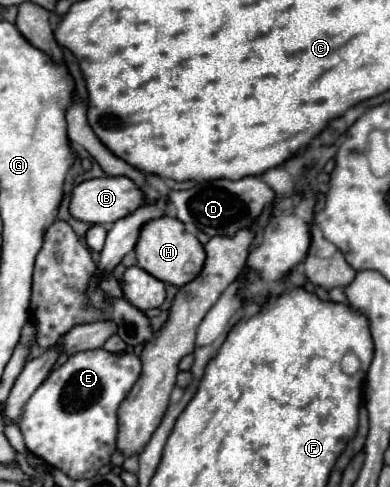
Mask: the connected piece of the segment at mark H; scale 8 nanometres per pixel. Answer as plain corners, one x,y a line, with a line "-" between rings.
160,216
160,218
146,222
140,228
140,236
138,236
134,250
136,250
138,266
142,270
146,270
148,274
156,276
158,280
162,280
166,284
174,284
178,288
188,284
190,280
194,280
200,274
204,260
206,260
204,248
198,242
198,238
194,234
186,232
186,228
184,228
184,224
180,224
180,220
170,218
170,216

